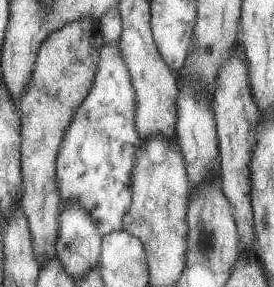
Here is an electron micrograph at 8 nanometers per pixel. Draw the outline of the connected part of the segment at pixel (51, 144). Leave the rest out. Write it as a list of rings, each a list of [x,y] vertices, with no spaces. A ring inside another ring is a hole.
[[[90,17],[67,22],[55,31],[50,31],[40,43],[36,51],[36,58],[32,69],[30,82],[24,92],[17,99],[16,104],[20,111],[20,170],[22,196],[19,199],[23,215],[26,217],[31,236],[34,258],[39,266],[55,256],[55,242],[58,230],[58,213],[62,207],[61,198],[55,185],[55,158],[60,141],[80,106],[82,99],[91,90],[96,72],[99,50],[104,44],[99,30],[99,21]]]

